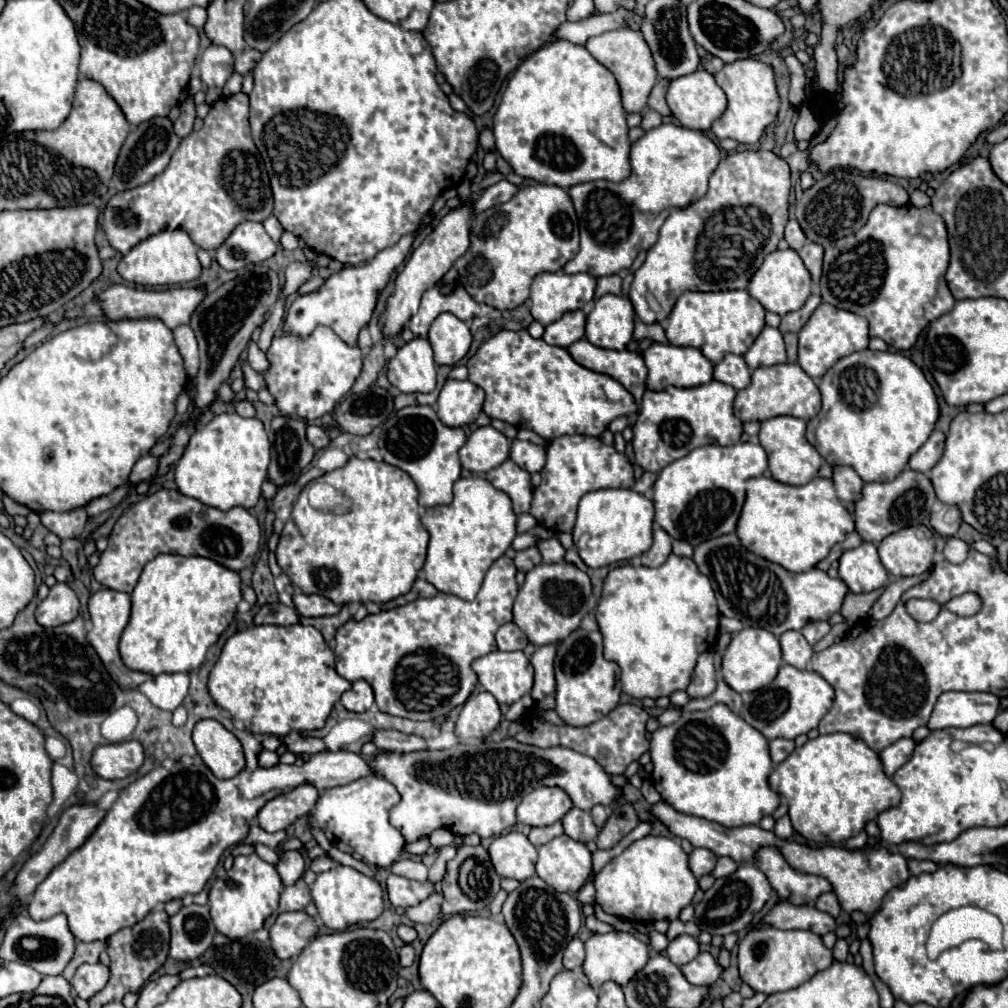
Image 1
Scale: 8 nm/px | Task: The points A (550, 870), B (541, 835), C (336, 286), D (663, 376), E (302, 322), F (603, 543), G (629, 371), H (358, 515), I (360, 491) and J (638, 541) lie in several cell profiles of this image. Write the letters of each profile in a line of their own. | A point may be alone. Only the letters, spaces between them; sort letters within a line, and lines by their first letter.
A
B
C E
D
F J
G
H I

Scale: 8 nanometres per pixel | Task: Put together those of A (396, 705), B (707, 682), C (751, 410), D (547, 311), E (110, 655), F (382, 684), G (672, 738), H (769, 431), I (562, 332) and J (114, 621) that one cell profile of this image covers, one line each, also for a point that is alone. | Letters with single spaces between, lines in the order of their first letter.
A F
B
C
D
E J
G
H
I

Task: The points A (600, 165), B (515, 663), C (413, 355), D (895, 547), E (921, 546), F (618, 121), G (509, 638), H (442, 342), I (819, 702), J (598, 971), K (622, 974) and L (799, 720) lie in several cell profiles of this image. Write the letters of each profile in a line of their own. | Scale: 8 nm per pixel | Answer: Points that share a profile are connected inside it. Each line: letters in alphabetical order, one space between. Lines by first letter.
A F
B
C
D E
G
H
I L
J K

